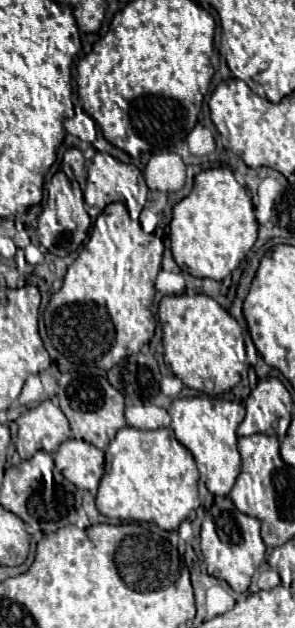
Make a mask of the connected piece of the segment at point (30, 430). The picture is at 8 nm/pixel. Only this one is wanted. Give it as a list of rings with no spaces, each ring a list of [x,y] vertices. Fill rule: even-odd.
[[[43,401],[37,407],[25,411],[17,423],[17,451],[21,459],[33,457],[33,453],[39,449],[55,453],[59,445],[71,437],[67,417],[63,417],[63,411],[53,401]]]

